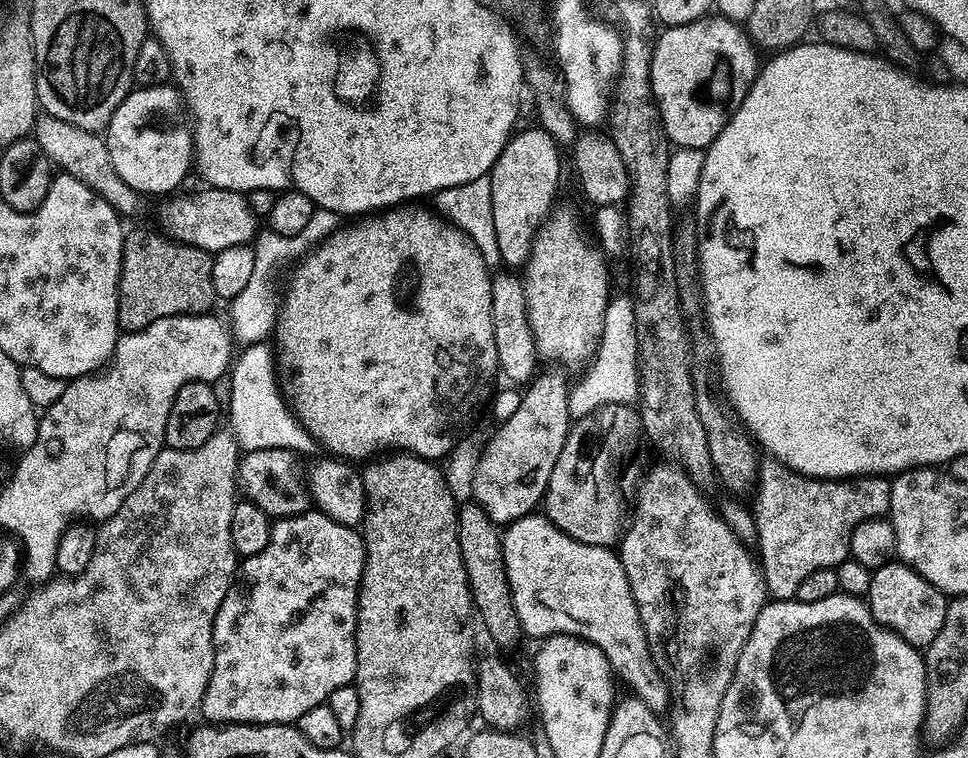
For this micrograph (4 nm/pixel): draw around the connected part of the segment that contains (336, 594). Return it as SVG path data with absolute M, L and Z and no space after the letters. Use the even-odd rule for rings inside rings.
M309 510L298 514L297 516L281 516L273 523L272 533L270 534L270 542L266 542L266 550L262 550L253 556L243 557L239 561L236 570L236 579L233 580L230 590L226 594L226 598L222 598L222 606L218 610L218 614L214 618L214 630L212 631L212 641L214 642L214 666L210 674L210 682L204 691L204 697L200 700L199 711L204 712L204 716L209 725L223 726L225 724L291 724L295 725L298 718L302 718L302 714L306 714L306 710L314 710L314 706L325 703L330 694L334 694L334 690L338 690L342 686L352 684L356 679L356 603L358 602L358 594L360 593L360 579L362 578L362 570L364 569L364 537L356 528L346 526L342 522L338 522L334 518L330 518L325 512L319 510Z

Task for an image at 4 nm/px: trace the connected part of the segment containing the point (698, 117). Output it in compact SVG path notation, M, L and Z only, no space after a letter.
M709 14L702 20L695 20L689 24L674 24L663 29L664 33L655 37L652 45L652 61L650 62L650 82L652 83L652 99L656 101L656 108L660 111L660 121L664 127L664 135L676 148L698 148L706 150L718 138L718 134L726 126L726 122L740 108L742 98L750 90L750 86L756 81L758 60L756 64L757 45L753 44L752 37L737 21L730 20L721 14Z

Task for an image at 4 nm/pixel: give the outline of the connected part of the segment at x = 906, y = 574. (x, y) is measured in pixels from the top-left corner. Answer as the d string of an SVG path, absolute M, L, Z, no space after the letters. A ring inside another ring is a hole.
M893 562L873 571L866 603L877 624L898 634L910 642L910 646L926 650L930 642L938 638L946 622L950 600L946 593L926 582L926 578L922 578L922 574L915 572L909 564Z

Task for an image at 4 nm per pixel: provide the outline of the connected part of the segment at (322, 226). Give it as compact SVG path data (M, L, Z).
M317 208L314 214L310 214L310 222L306 230L302 230L293 236L283 236L271 230L264 230L257 235L254 241L256 253L254 254L254 274L250 277L250 283L230 302L232 308L228 312L227 319L230 321L230 335L237 345L247 346L264 344L273 335L278 315L278 296L272 293L272 271L283 260L294 256L299 257L307 253L309 249L320 243L324 237L335 232L341 227L341 217L335 212L325 208Z

